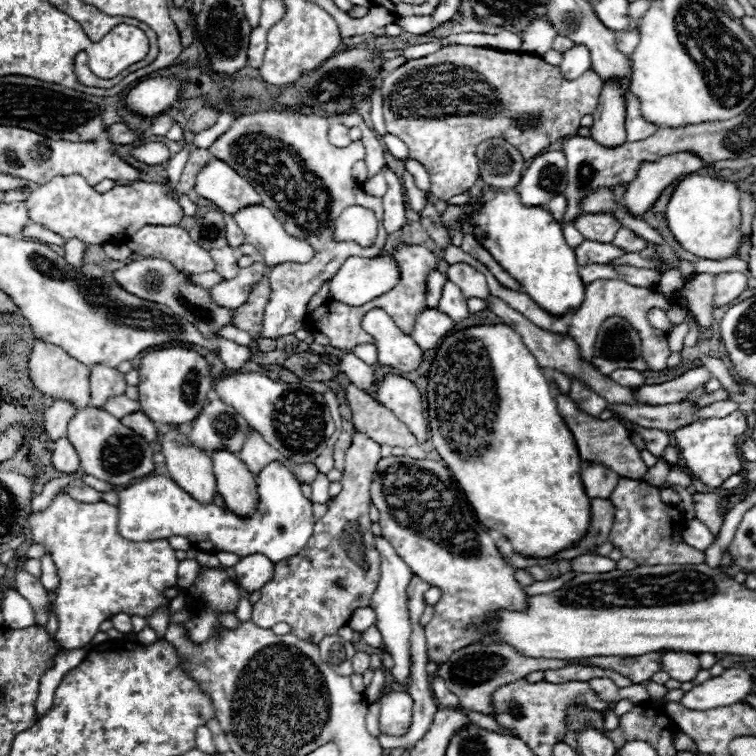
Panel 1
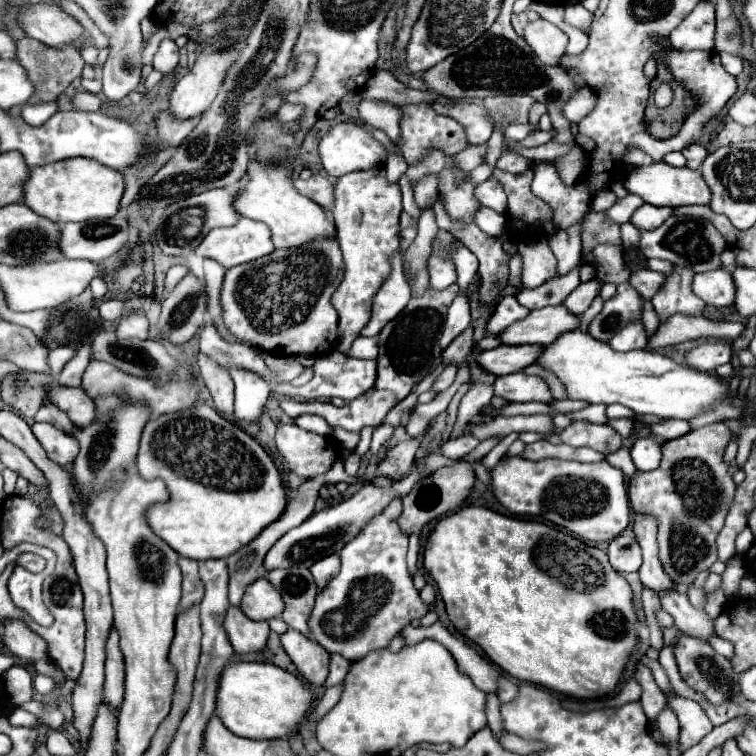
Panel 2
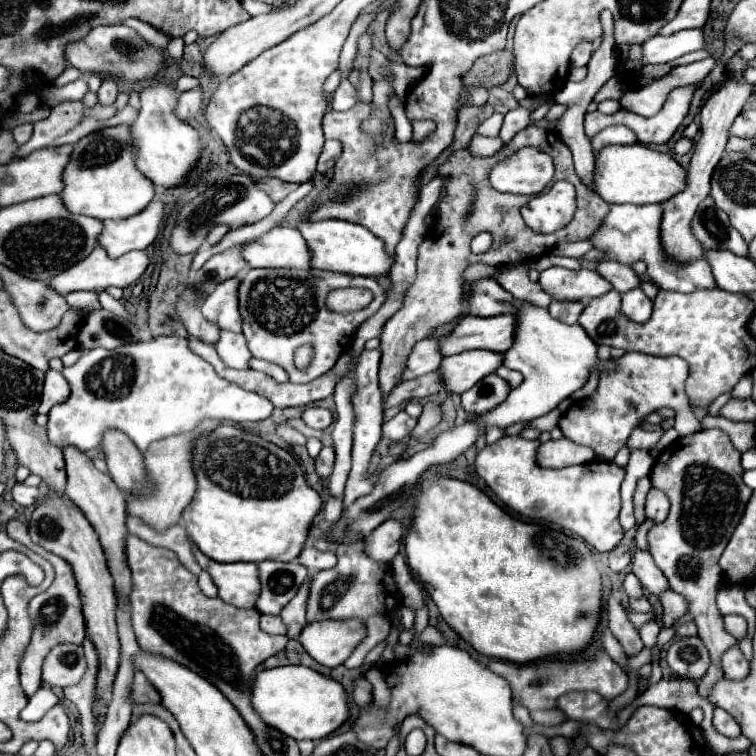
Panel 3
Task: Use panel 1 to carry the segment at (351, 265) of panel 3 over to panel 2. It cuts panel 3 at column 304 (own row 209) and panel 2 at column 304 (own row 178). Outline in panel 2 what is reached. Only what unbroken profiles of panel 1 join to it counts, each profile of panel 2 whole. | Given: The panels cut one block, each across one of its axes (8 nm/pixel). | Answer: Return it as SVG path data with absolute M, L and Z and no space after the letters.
M252 160L248 176L250 180L240 190L234 206L242 216L266 224L272 230L272 242L276 248L296 248L320 238L336 240L336 226L328 220L328 212L294 188L292 166L288 166L288 162L280 166L264 166L262 162Z

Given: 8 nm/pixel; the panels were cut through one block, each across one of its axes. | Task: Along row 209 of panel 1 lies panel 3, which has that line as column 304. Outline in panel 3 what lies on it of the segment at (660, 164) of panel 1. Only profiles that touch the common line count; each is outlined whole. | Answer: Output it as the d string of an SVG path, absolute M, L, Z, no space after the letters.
M328 620L306 624L298 640L304 650L322 666L340 666L366 636L366 626L358 620Z

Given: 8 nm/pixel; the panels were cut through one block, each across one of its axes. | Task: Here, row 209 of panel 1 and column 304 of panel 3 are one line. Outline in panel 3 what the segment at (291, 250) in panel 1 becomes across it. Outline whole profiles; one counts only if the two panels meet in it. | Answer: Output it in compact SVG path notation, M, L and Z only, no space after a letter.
M274 226L260 238L242 244L242 258L250 268L310 268L310 252L296 228Z

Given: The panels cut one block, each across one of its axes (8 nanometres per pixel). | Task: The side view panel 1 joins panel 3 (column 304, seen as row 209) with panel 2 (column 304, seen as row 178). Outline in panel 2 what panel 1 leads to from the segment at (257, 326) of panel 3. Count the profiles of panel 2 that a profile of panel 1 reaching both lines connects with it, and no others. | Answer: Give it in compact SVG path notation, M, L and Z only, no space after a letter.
M316 240L302 248L276 250L260 260L240 264L226 272L220 292L222 320L226 330L244 344L254 344L260 350L276 356L324 356L336 348L338 340L338 312L330 302L330 296L342 282L342 252L336 240Z

